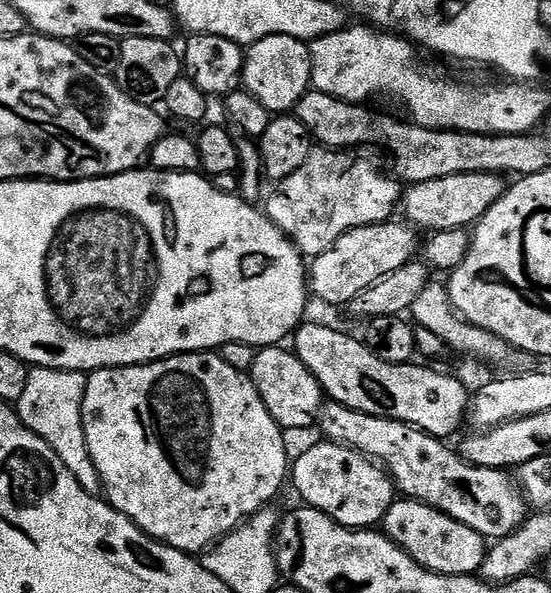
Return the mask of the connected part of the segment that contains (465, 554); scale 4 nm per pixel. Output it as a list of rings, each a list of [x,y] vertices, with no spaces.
[[[394,501],[393,507],[385,514],[383,532],[403,548],[411,560],[423,564],[423,568],[431,572],[443,572],[447,576],[477,574],[485,559],[487,540],[484,536],[475,532],[475,528],[467,528],[467,524],[459,524],[459,520],[451,520],[451,516],[422,502]]]

